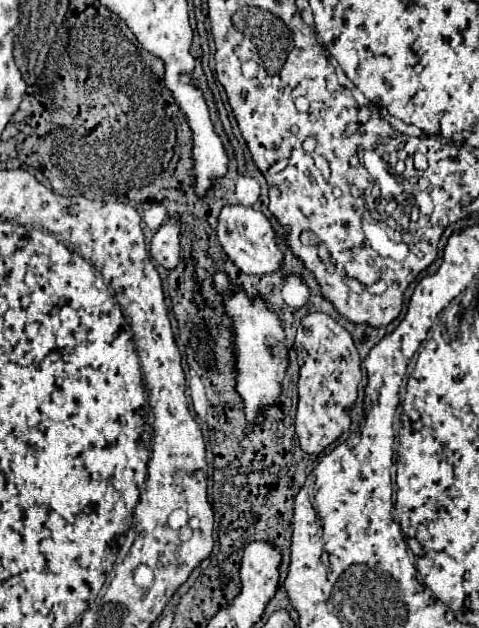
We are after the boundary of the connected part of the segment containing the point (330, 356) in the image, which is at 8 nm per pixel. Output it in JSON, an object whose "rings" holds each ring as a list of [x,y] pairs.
{"rings":[[[309,313],[301,321],[297,329],[297,345],[305,349],[307,357],[301,365],[301,377],[299,377],[299,405],[297,405],[295,432],[303,451],[321,453],[351,425],[349,409],[351,409],[351,399],[355,405],[359,393],[361,359],[349,331],[341,327],[327,313]]]}

